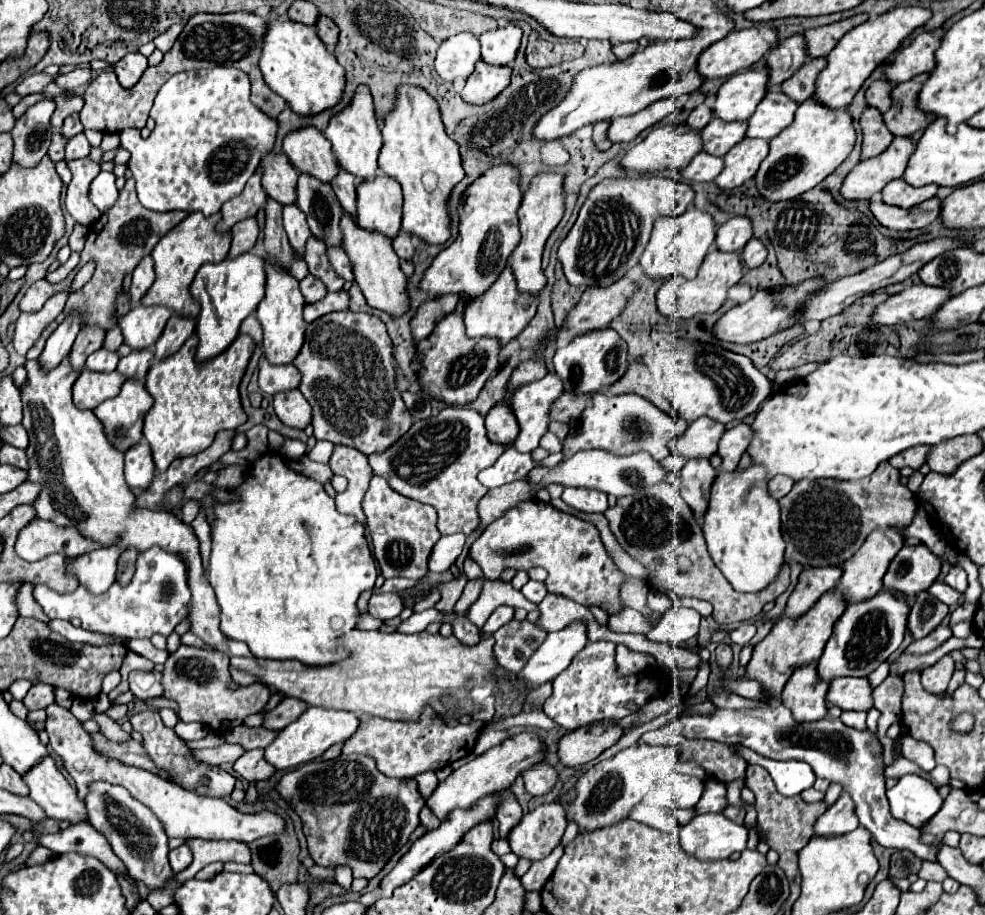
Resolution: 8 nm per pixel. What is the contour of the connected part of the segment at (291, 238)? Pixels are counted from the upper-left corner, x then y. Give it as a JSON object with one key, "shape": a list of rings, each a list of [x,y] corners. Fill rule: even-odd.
{"shape":[[[284,206],[284,230],[288,234],[288,242],[300,258],[304,256],[306,242],[310,238],[310,228],[304,220],[304,212],[298,206]]]}

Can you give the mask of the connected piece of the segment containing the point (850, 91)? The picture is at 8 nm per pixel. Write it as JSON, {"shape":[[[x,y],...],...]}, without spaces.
{"shape":[[[918,6],[896,8],[886,14],[880,14],[876,20],[868,20],[868,22],[856,26],[854,30],[850,30],[848,34],[844,34],[840,38],[840,42],[834,46],[834,50],[828,54],[826,68],[816,78],[816,90],[814,90],[816,102],[820,102],[822,106],[828,106],[830,110],[846,108],[852,102],[854,94],[864,84],[864,80],[872,74],[872,70],[876,66],[880,66],[902,44],[902,40],[912,30],[926,24],[930,16],[932,16],[930,10],[918,8]]]}

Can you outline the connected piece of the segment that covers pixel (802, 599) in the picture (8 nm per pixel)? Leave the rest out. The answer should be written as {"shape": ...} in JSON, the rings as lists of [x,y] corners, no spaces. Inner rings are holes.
{"shape":[[[822,566],[822,568],[804,568],[798,584],[788,600],[788,606],[784,610],[784,616],[788,618],[800,618],[804,612],[810,610],[812,604],[816,604],[816,600],[836,588],[838,580],[842,576],[842,568],[840,566]]]}

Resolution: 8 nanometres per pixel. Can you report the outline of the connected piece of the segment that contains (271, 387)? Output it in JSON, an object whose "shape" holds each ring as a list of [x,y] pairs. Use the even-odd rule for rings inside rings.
{"shape":[[[266,358],[260,360],[260,376],[258,376],[260,388],[266,394],[278,394],[286,390],[294,390],[300,386],[300,372],[288,364],[288,366],[272,366],[266,362]]]}

